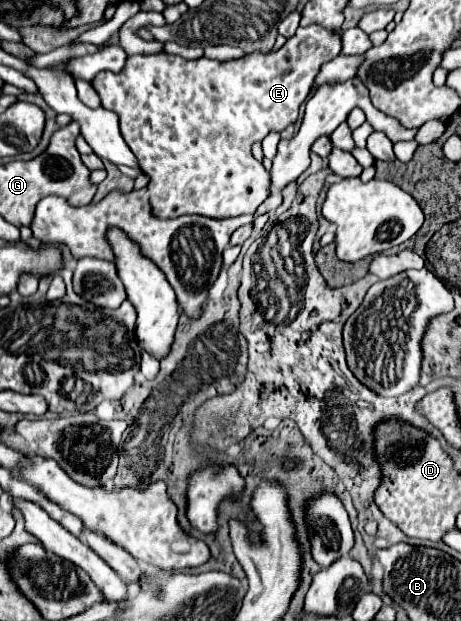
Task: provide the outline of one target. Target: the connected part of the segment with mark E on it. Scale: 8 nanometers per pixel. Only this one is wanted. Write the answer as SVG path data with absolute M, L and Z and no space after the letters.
M309 25L307 29L299 27L297 33L293 37L287 39L287 43L281 49L273 49L269 53L247 53L239 59L231 59L231 61L217 61L217 59L193 59L187 61L183 57L177 55L169 55L169 53L155 53L155 55L133 55L127 57L127 67L121 69L119 73L111 73L111 71L103 71L97 73L97 77L91 81L93 89L99 93L101 97L101 105L109 111L115 111L119 115L119 123L121 123L121 133L129 145L129 149L135 153L135 157L139 159L139 167L141 171L149 177L149 195L151 195L151 207L153 213L157 217L179 217L185 213L197 213L197 215L205 215L205 217L215 217L215 219L225 219L225 217L237 217L243 213L255 213L255 209L261 205L261 201L267 199L267 185L269 185L269 171L263 169L263 165L259 161L255 161L255 157L251 155L251 147L253 143L261 141L267 133L271 131L283 131L287 125L295 123L299 117L299 107L301 103L309 97L311 91L311 83L315 79L315 75L319 73L321 65L331 61L333 57L337 57L341 53L341 37L329 33L327 29L319 27L319 25Z

